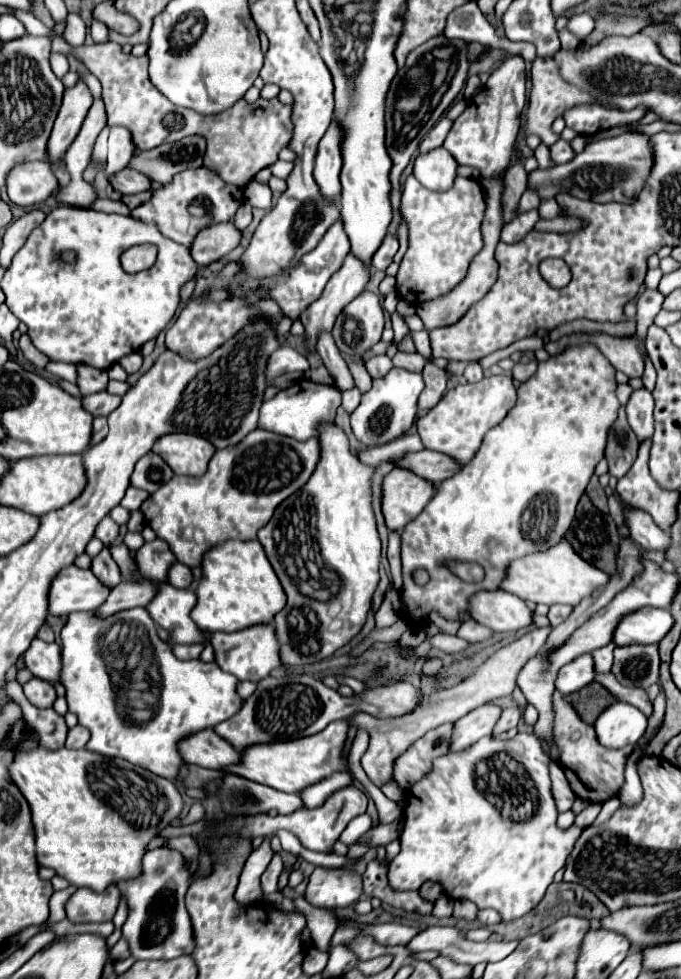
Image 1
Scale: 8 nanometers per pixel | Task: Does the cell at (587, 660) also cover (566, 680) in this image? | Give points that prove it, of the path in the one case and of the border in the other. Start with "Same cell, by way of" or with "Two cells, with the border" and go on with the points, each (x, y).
Same cell, by way of (573, 669)

